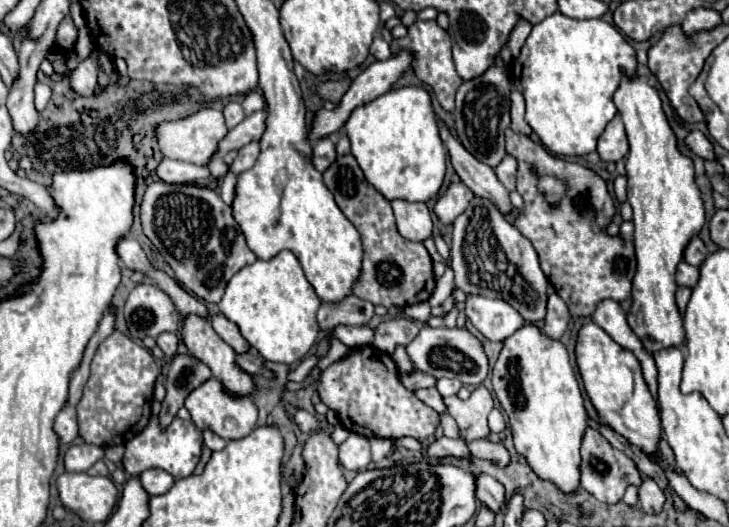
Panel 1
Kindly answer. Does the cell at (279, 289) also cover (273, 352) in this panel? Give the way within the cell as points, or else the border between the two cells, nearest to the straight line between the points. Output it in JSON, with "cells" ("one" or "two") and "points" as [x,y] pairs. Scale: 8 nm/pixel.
{"cells":"one","points":[[259,321]]}

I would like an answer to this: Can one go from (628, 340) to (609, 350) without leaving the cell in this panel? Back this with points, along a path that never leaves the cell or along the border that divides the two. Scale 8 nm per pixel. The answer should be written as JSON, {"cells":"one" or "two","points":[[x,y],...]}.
{"cells":"two","points":[[592,322],[604,329],[620,347],[624,347],[624,349],[634,353],[636,359],[641,363],[644,379],[652,395],[657,398]]}

